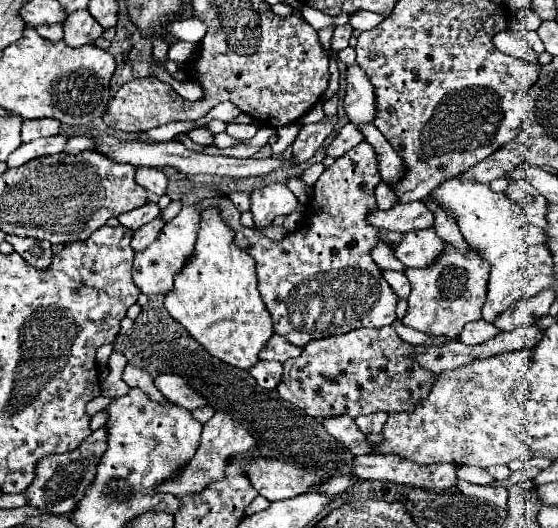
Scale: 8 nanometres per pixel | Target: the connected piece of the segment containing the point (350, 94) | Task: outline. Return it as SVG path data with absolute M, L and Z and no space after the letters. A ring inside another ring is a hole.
M351 65L347 69L345 113L355 125L367 125L375 121L375 87L359 65Z

